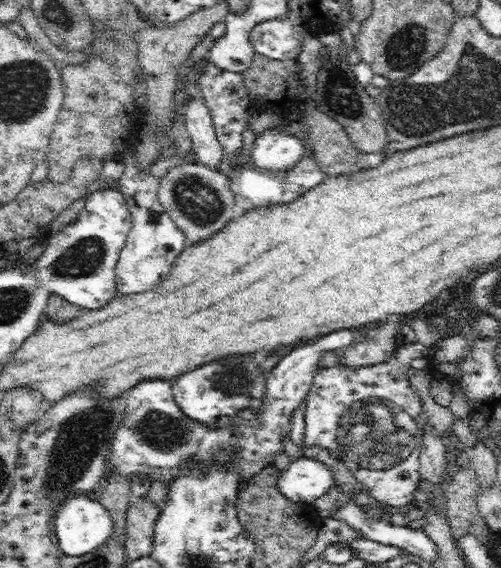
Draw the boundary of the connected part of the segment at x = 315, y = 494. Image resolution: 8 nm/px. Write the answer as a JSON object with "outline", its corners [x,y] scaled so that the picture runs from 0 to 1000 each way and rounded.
{"outline":[[[601,803],[575,819],[575,824],[561,831],[559,847],[555,849],[555,861],[567,877],[583,880],[585,884],[605,884],[615,893],[635,879],[639,873],[655,868],[659,859],[665,859],[667,836],[647,815],[625,808]]]}

